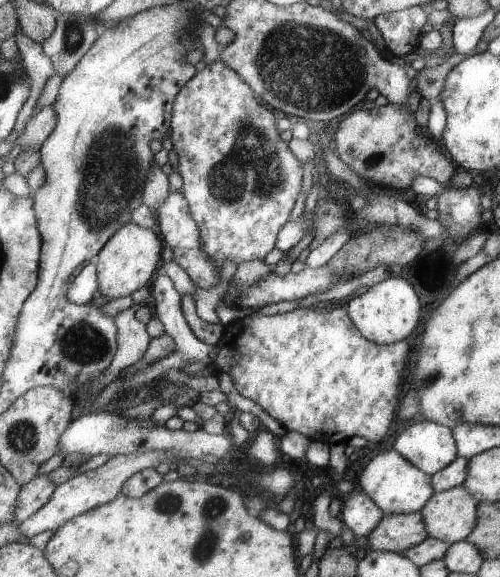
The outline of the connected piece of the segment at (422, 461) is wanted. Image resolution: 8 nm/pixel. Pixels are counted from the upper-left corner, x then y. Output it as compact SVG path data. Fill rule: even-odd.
M429 420L407 427L398 435L393 447L419 469L432 476L459 456L454 431Z

